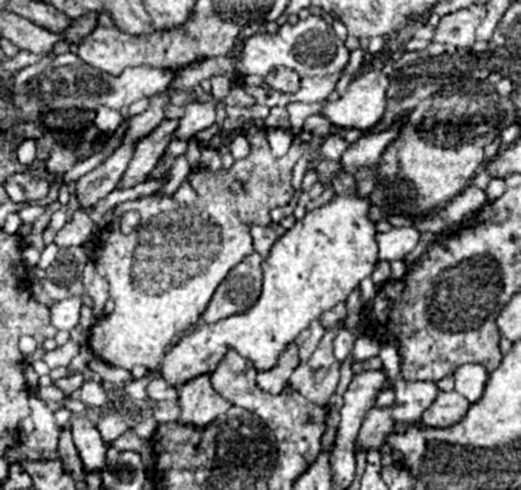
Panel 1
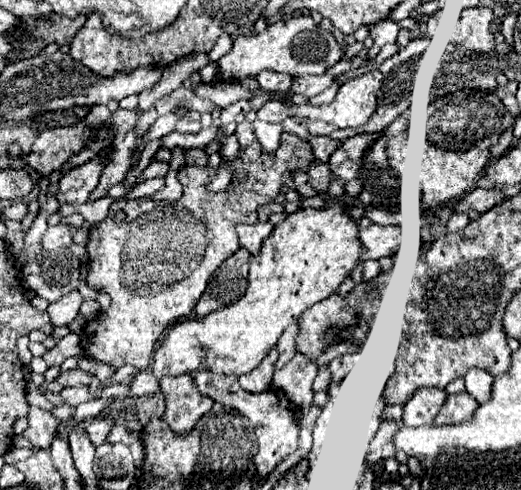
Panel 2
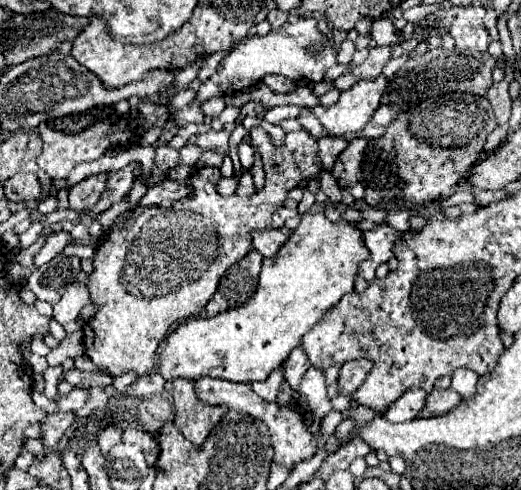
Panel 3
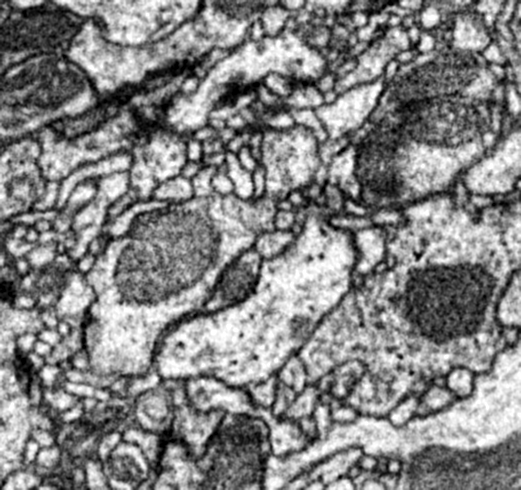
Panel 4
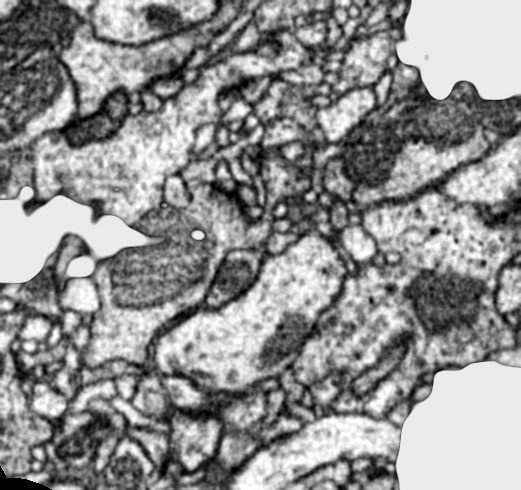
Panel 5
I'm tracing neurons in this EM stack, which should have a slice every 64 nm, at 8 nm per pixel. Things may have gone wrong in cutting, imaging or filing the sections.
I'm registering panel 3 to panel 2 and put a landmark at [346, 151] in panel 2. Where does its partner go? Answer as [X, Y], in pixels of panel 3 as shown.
[353, 153]

